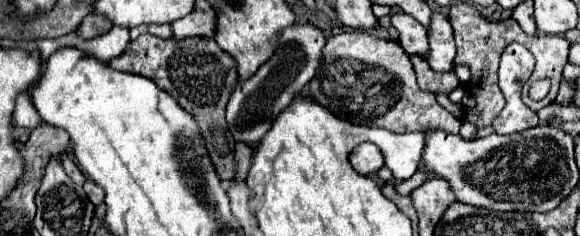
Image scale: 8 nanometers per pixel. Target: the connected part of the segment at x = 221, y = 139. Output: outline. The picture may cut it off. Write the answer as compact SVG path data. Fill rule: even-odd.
M140 35L136 41L130 41L128 49L120 57L112 59L108 65L118 71L144 75L152 79L160 89L168 91L180 103L180 107L186 109L190 115L194 115L194 119L198 121L212 163L216 165L216 173L224 181L224 185L228 183L228 179L236 175L234 137L232 133L228 133L224 113L232 89L238 83L238 71L236 61L226 51L222 51L214 39L194 37L194 43L190 43L190 39L174 41L174 39L160 39L154 35Z

